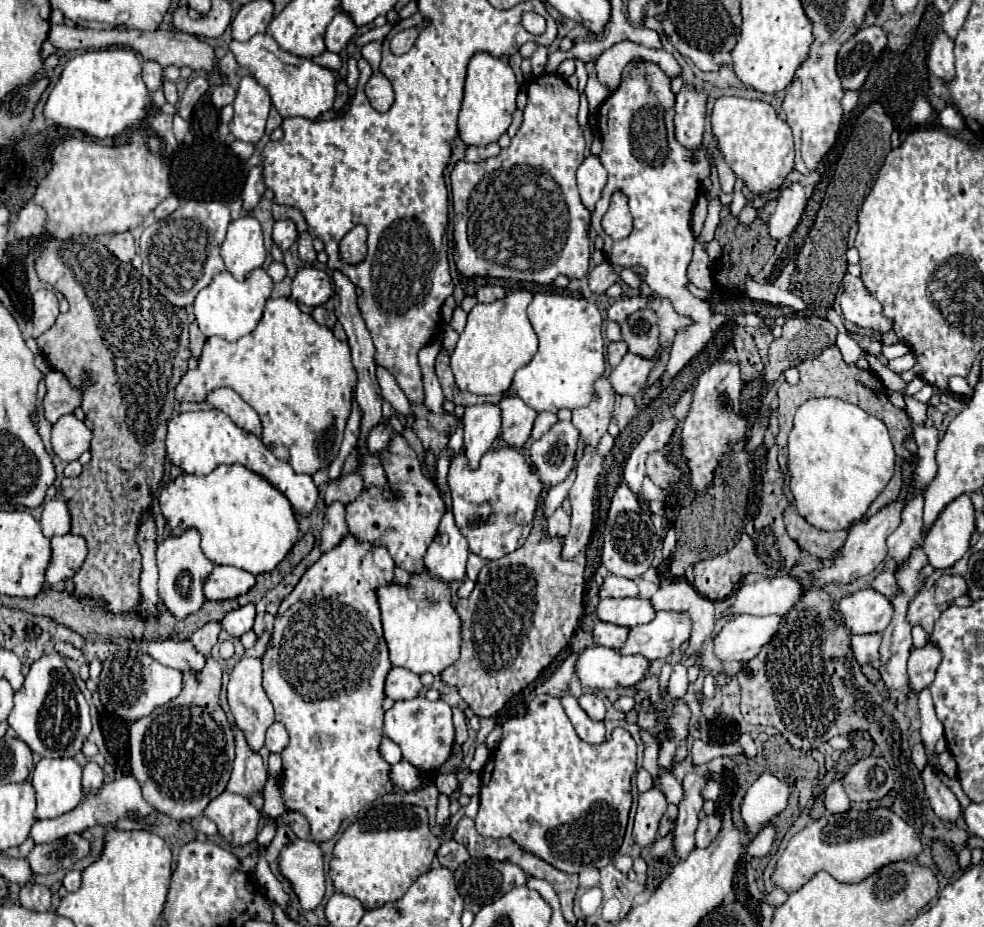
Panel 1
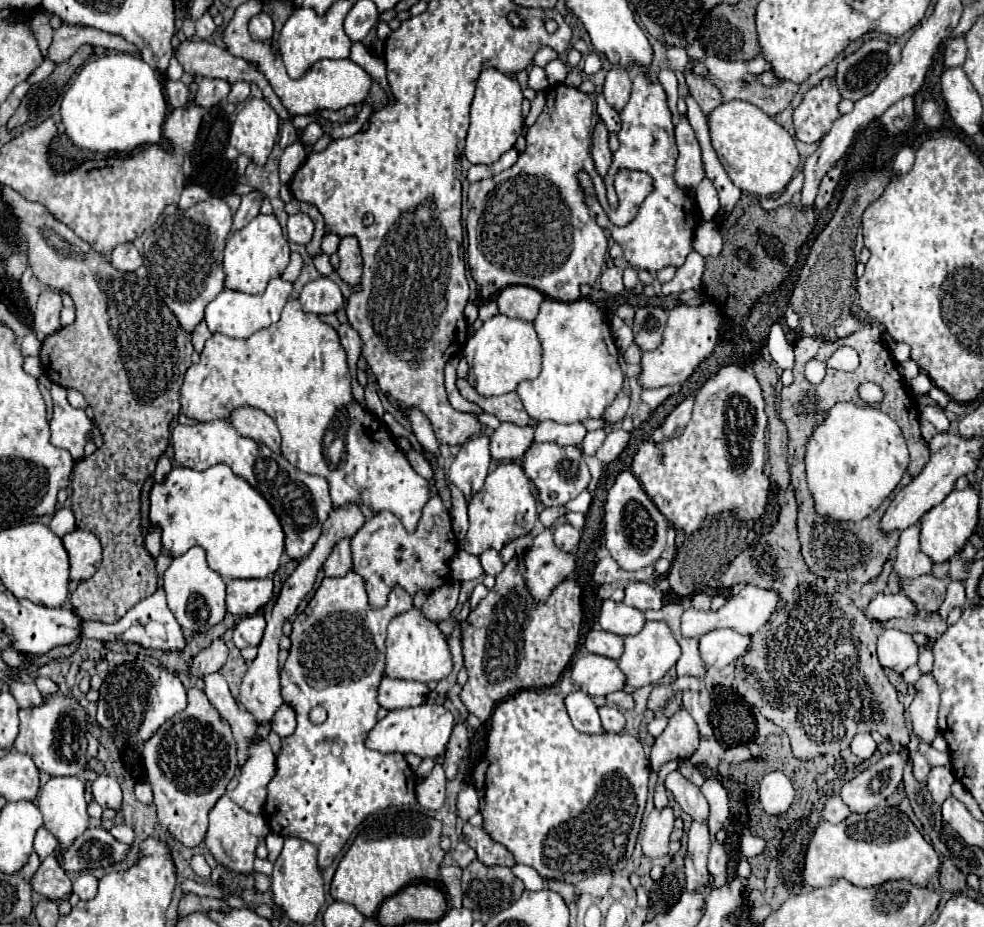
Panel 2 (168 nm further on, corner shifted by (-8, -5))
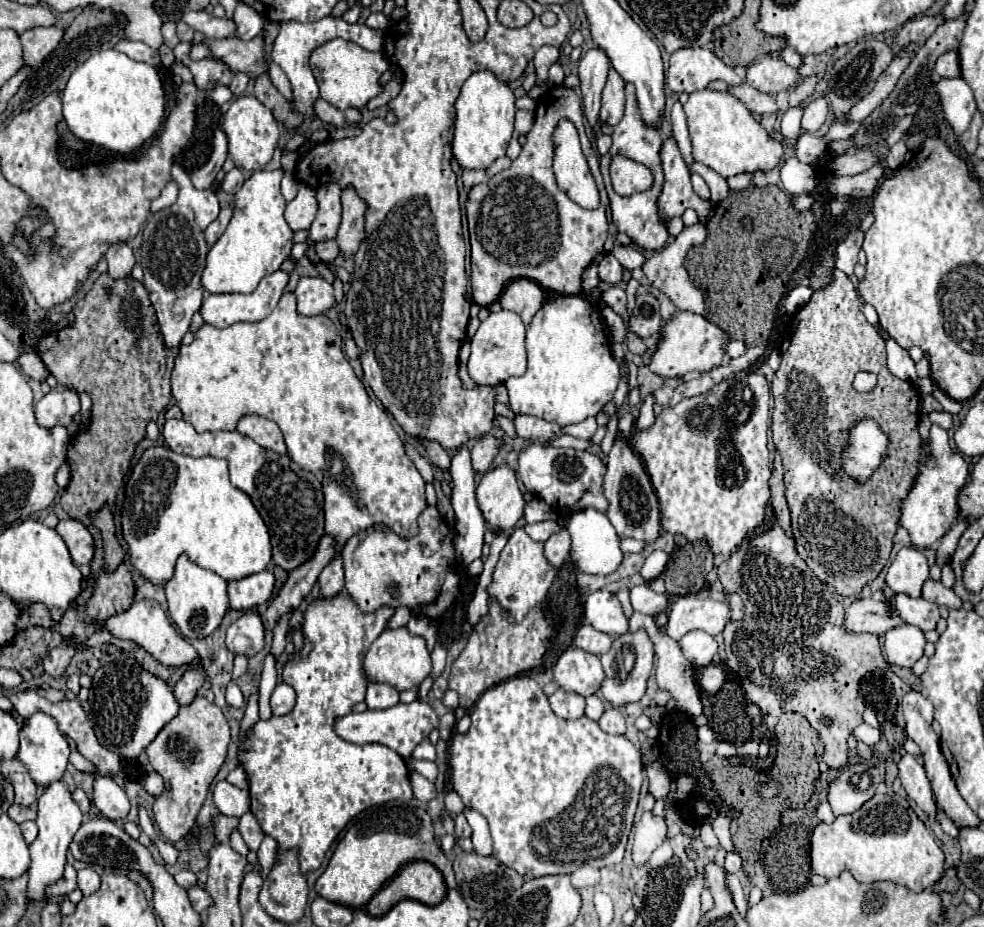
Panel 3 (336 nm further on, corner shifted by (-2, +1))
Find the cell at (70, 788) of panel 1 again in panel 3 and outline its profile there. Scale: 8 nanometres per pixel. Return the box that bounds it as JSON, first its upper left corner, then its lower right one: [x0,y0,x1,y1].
[28,780,83,900]

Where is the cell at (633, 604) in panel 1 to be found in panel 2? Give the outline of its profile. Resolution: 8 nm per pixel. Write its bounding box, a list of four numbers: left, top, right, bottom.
[600,600,646,636]

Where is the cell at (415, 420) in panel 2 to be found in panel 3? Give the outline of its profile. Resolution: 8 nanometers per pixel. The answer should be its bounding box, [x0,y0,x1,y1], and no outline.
[422,438,450,470]

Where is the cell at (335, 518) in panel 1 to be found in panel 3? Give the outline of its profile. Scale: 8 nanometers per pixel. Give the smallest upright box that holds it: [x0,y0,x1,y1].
[318,558,344,596]

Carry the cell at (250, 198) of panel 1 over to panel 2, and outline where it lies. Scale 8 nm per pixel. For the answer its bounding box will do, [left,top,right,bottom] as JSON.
[230,192,262,234]

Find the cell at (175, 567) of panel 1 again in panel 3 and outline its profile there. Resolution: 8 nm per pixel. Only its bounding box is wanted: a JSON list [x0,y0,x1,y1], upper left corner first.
[164,554,228,640]

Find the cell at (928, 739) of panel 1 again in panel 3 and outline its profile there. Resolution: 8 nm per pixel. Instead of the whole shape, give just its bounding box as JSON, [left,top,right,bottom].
[936,808,958,838]

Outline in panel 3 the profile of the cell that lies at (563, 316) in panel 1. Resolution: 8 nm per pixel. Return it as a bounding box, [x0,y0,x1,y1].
[504,295,620,426]

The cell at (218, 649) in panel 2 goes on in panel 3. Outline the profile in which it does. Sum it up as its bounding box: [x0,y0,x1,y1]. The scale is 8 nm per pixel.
[174,668,206,706]

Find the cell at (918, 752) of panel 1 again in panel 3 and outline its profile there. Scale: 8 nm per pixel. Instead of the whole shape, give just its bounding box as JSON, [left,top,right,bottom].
[898,754,936,816]

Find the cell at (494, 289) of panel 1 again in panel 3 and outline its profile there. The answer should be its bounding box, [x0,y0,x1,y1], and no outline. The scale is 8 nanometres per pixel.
[500,278,544,324]

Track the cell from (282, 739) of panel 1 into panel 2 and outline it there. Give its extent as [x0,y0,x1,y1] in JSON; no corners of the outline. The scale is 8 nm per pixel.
[272,704,296,738]

